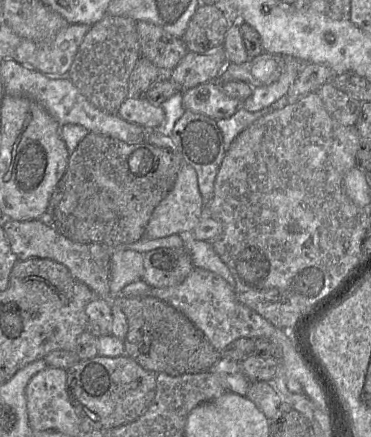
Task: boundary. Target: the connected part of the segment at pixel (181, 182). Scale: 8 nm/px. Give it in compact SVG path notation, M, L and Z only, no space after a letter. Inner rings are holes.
M183 163L172 189L154 209L144 236L155 239L172 234L190 234L203 217L204 210L196 170Z

